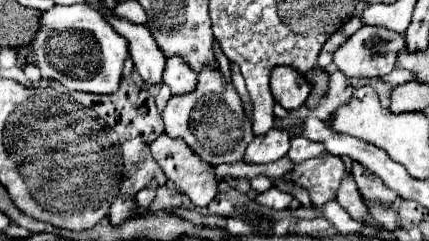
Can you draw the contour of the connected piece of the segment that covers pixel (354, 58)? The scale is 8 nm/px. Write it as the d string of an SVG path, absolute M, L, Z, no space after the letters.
M363 25L351 39L347 39L337 51L335 51L335 67L345 73L347 77L383 77L393 71L397 65L397 55L405 45L405 37L397 31L389 31L377 25Z

